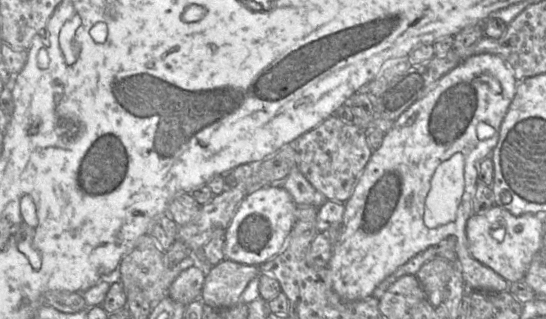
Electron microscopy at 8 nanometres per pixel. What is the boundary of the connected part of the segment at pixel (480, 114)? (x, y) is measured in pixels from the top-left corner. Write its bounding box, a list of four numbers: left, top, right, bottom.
[328,53,518,301]

